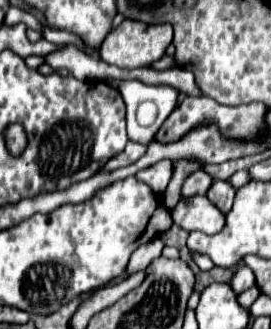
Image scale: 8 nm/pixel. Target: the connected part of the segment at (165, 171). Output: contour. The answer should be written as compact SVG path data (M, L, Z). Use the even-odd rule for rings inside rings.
M164 160L164 162L156 162L156 166L148 166L140 170L140 174L136 174L136 180L146 182L152 190L158 190L162 194L168 186L170 176L172 176L172 162Z

